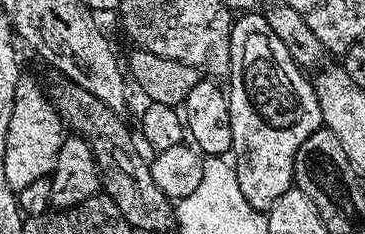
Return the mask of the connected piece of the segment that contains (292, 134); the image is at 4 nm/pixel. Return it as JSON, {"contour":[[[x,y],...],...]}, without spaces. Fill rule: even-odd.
{"contour":[[[229,112],[233,127],[234,145],[232,155],[237,155],[235,169],[239,190],[251,207],[258,210],[268,210],[280,196],[287,194],[287,190],[294,187],[293,163],[299,146],[319,127],[319,120],[313,114],[293,122],[287,130],[279,124],[273,124],[265,114],[253,112]]]}

